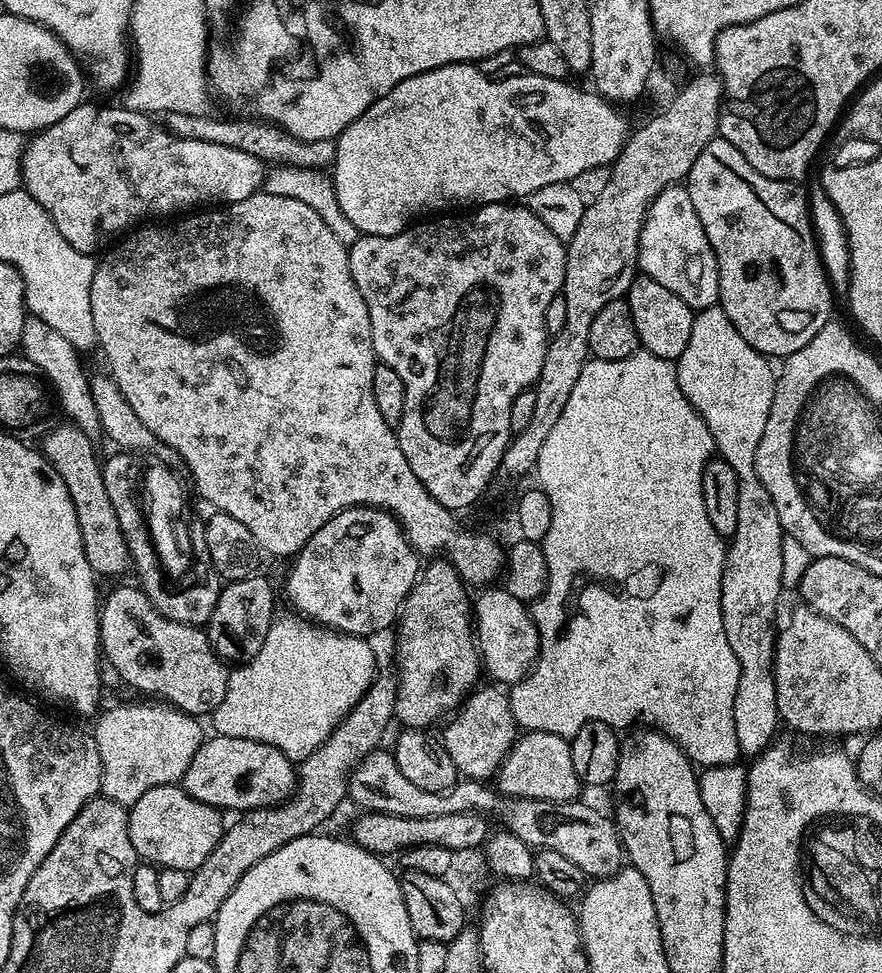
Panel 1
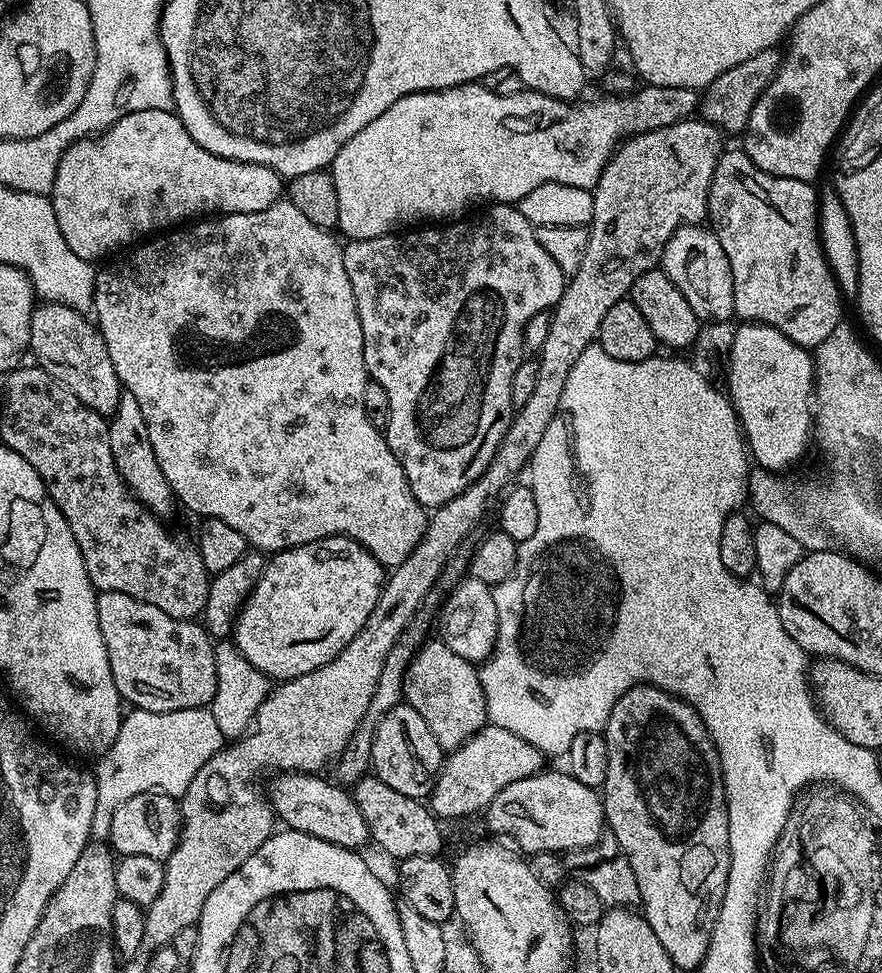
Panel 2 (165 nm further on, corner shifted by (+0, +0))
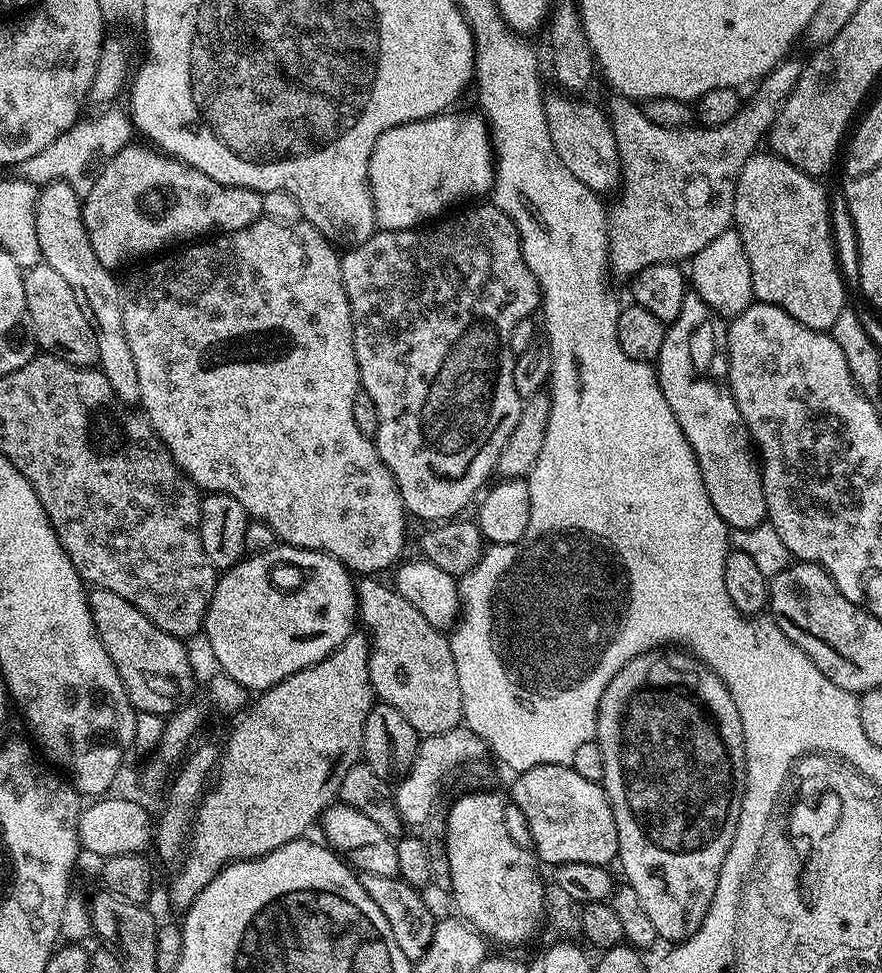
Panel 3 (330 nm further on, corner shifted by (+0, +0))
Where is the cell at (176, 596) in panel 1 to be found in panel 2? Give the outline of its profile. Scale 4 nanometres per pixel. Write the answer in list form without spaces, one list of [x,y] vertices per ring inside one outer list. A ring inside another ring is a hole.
[[[121,391],[118,406],[108,420],[108,433],[110,434],[110,450],[114,454],[114,466],[118,466],[118,474],[125,478],[124,485],[155,516],[168,518],[168,515],[178,508],[178,501],[173,496],[172,487],[166,482],[158,466],[158,458],[154,458],[154,446],[150,446],[146,418],[142,418],[142,409],[138,406],[134,394]]]

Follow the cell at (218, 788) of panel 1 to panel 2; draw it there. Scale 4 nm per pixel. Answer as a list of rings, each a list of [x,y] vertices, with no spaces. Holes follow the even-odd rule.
[[[282,772],[275,777],[276,780],[272,784],[272,792],[270,791],[270,803],[273,813],[278,817],[285,829],[301,832],[302,834],[310,834],[314,838],[322,838],[326,842],[330,842],[334,846],[342,846],[343,848],[351,848],[353,850],[363,849],[363,844],[369,843],[368,827],[366,826],[366,818],[362,818],[362,810],[358,810],[358,806],[352,801],[352,793],[347,787],[341,786],[339,783],[331,784],[325,777],[320,774],[310,772]]]

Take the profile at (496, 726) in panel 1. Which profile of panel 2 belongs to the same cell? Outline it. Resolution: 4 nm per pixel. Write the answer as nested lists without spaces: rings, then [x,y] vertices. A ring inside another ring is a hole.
[[[432,639],[421,644],[416,657],[408,665],[408,671],[404,673],[403,699],[411,708],[418,710],[418,714],[422,714],[426,726],[430,726],[430,734],[438,738],[438,746],[449,753],[461,748],[489,723],[486,696],[477,665],[454,654],[454,650],[450,650],[443,640]]]

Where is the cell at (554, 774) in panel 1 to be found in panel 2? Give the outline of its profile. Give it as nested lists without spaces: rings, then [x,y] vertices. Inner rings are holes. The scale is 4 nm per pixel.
[[[485,724],[478,734],[474,734],[461,748],[447,753],[440,773],[436,775],[436,785],[432,788],[430,807],[433,816],[441,821],[456,820],[459,816],[472,816],[483,813],[489,802],[510,782],[530,778],[545,767],[546,757],[518,734],[502,730],[502,726]]]

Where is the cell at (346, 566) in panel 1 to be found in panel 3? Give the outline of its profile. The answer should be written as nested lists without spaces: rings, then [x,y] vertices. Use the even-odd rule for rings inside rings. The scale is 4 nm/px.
[[[281,543],[239,560],[217,579],[210,606],[204,615],[202,636],[208,639],[208,648],[220,663],[219,671],[223,675],[234,678],[234,682],[243,688],[263,690],[273,688],[298,670],[322,662],[347,636],[352,635],[357,620],[354,576],[342,561],[325,552]]]

